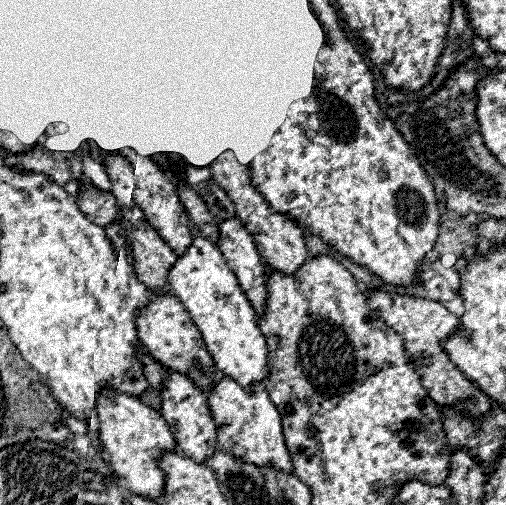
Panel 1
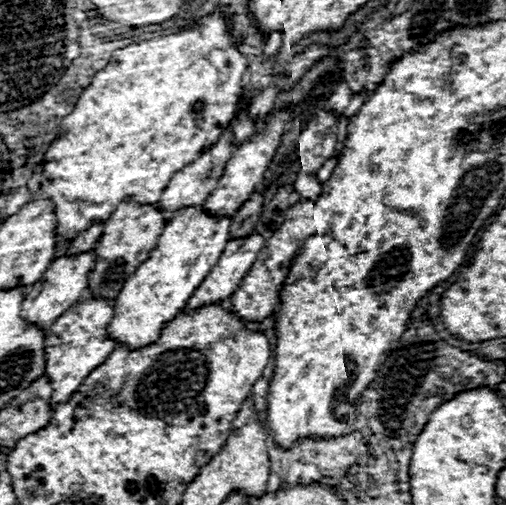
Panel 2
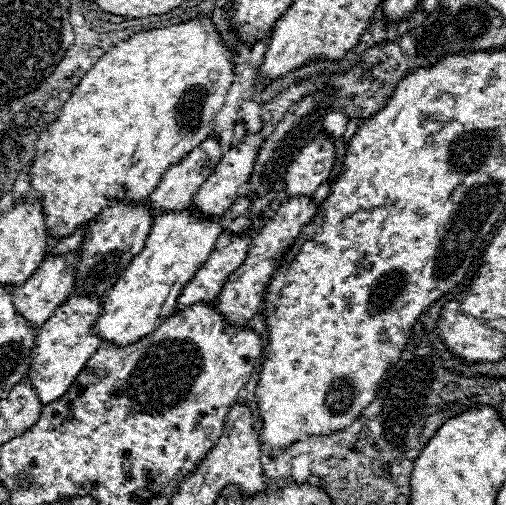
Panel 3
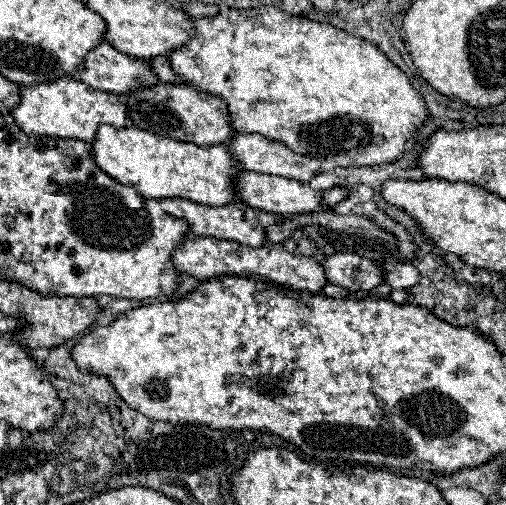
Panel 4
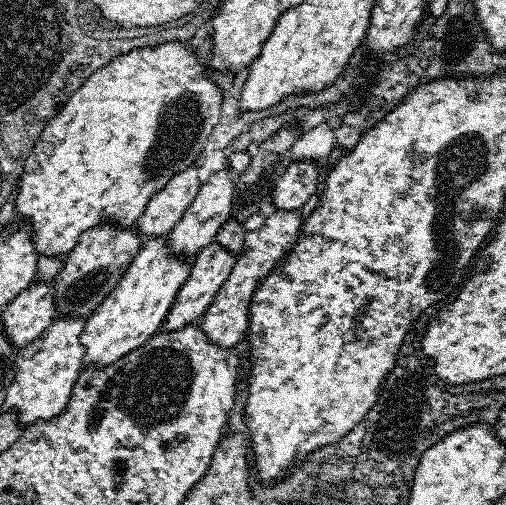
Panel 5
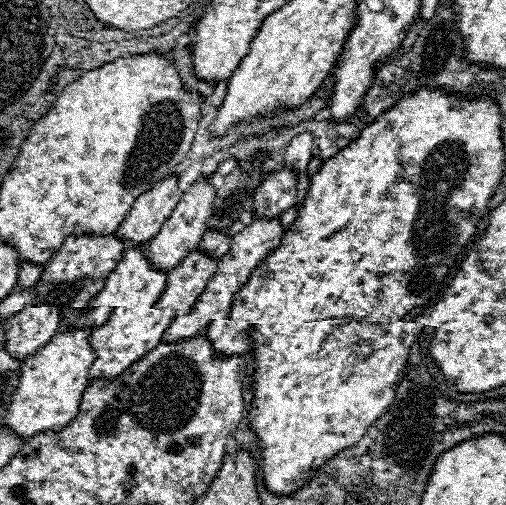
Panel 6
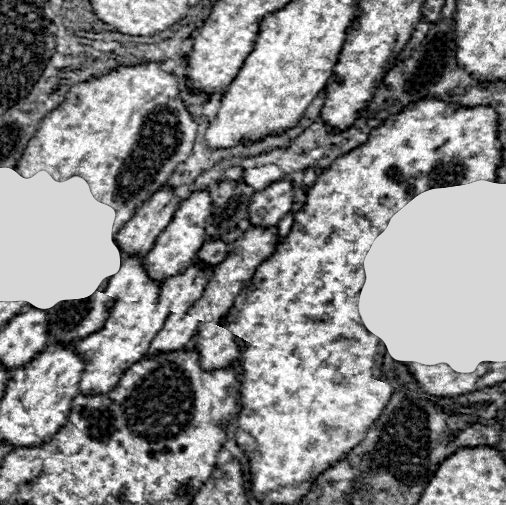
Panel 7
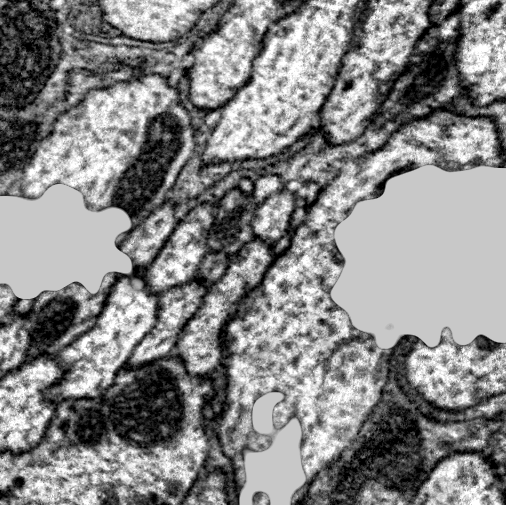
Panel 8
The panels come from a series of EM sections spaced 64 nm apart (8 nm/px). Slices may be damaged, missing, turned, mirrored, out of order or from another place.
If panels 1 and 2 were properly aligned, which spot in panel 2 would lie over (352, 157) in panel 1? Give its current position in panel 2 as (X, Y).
(364, 293)

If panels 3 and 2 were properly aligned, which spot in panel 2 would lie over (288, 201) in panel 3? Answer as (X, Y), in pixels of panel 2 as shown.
(292, 213)

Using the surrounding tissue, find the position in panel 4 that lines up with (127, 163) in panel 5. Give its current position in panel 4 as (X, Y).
(276, 99)

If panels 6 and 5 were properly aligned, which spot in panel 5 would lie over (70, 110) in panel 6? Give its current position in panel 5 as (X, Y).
(83, 111)

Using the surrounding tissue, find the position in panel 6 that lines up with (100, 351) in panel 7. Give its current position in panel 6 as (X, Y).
(104, 350)

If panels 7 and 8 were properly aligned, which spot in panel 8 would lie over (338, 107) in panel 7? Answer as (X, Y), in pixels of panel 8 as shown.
(347, 109)

